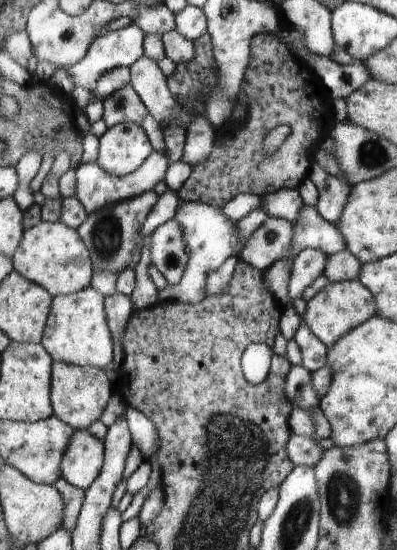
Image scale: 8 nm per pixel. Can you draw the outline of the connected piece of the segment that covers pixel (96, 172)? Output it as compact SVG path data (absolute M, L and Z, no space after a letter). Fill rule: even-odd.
M153 151L150 157L143 164L131 174L119 178L118 176L109 174L104 171L98 162L91 162L90 164L82 164L75 169L76 176L76 195L75 198L80 201L84 206L87 215L98 211L102 207L106 207L108 204L117 204L123 200L131 200L133 196L138 197L140 194L153 191L154 187L164 181L166 175L166 169L168 169L169 163L165 154Z

